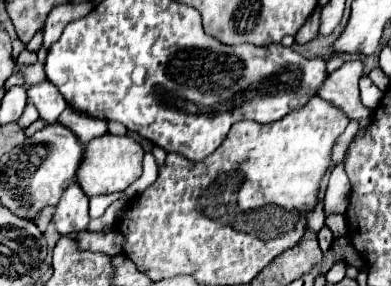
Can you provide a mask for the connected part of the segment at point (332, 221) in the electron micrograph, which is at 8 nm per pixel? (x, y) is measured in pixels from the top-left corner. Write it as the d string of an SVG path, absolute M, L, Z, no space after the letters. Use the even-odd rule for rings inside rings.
M342 213L326 215L326 225L330 227L334 239L340 239L342 235L346 235L346 217Z

